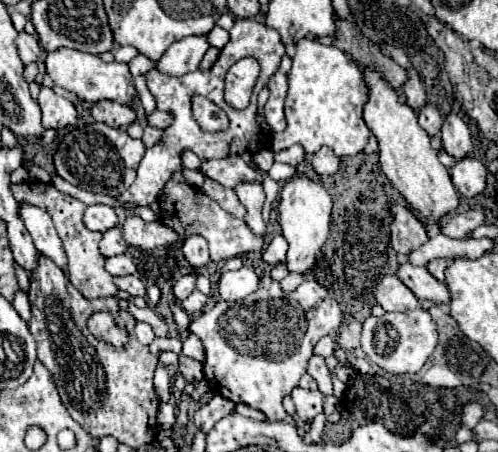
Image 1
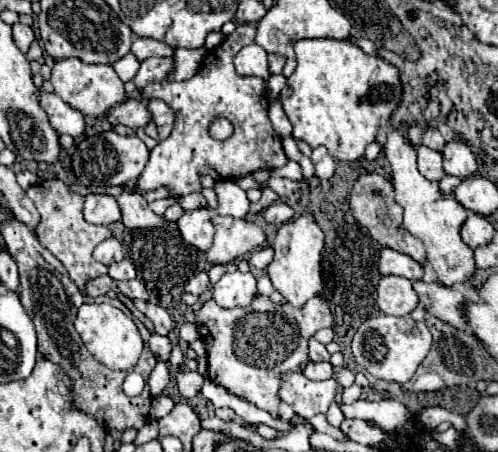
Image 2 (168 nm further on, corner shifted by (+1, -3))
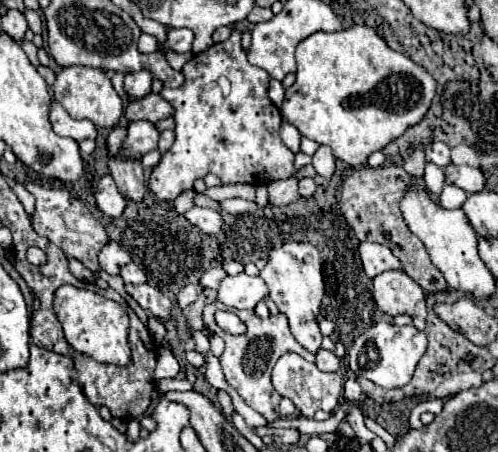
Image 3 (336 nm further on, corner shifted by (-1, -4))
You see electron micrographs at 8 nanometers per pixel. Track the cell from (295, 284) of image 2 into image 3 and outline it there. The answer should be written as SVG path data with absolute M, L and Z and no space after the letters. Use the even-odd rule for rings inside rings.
M283 243L271 251L267 265L261 269L261 279L269 285L269 297L275 301L281 313L287 315L293 337L311 353L321 347L321 331L317 315L321 311L321 299L325 295L325 281L321 271L319 251L311 243Z

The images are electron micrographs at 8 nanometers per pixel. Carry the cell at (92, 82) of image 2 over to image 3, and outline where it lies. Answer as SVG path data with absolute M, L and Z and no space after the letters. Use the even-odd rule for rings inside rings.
M71 65L71 67L65 67L61 73L57 73L57 79L53 85L53 99L61 103L73 119L89 119L95 125L107 127L107 129L115 127L123 115L121 97L113 89L111 81L105 77L105 73L93 67Z

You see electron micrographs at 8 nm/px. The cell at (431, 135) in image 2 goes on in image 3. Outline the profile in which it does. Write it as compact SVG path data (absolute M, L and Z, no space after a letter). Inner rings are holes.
M437 141L437 143L429 143L429 145L425 147L425 159L427 159L429 163L435 163L437 167L445 169L445 167L451 163L449 147L447 147L445 143L441 143L441 141Z

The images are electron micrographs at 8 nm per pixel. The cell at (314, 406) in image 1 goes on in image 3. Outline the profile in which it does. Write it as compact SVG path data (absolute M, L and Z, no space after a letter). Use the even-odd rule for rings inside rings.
M297 353L281 355L279 361L273 367L273 387L275 387L275 391L281 397L289 397L305 417L313 417L315 411L319 411L319 409L331 413L339 405L339 399L341 399L341 393L343 393L343 383L345 381L339 373L319 371L315 363L305 361Z

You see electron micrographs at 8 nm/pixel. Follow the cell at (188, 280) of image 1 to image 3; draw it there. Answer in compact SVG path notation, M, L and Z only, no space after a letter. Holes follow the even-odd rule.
M213 267L213 269L209 269L209 271L205 271L203 273L203 277L201 277L201 285L203 287L209 287L209 289L217 289L219 287L219 283L223 281L227 277L227 273L223 271L223 267Z

